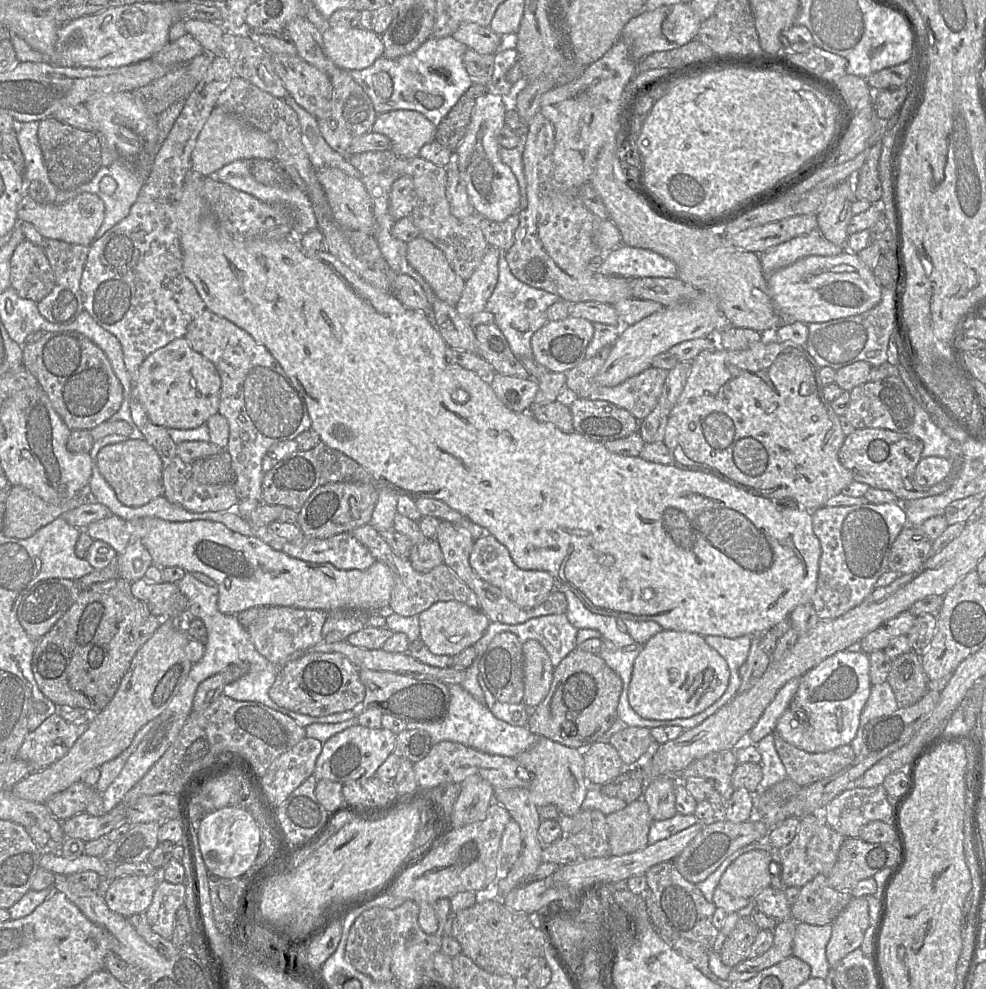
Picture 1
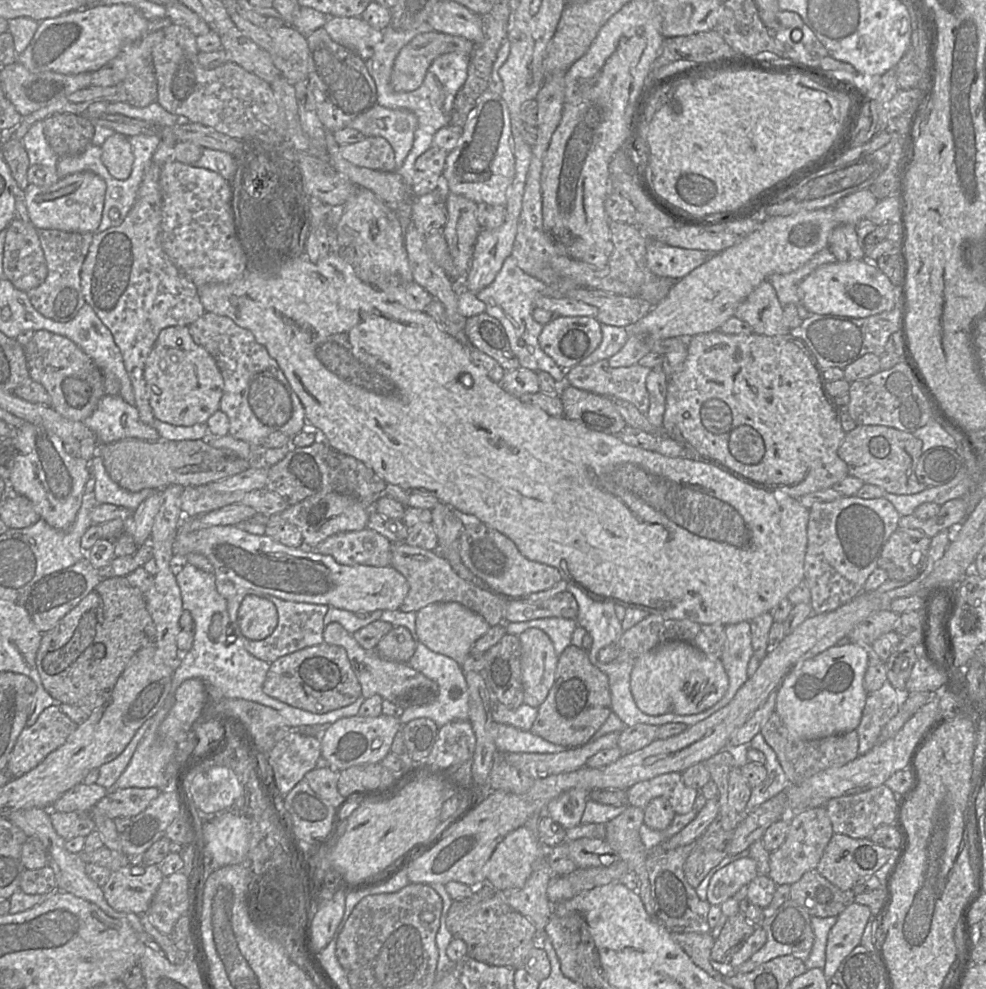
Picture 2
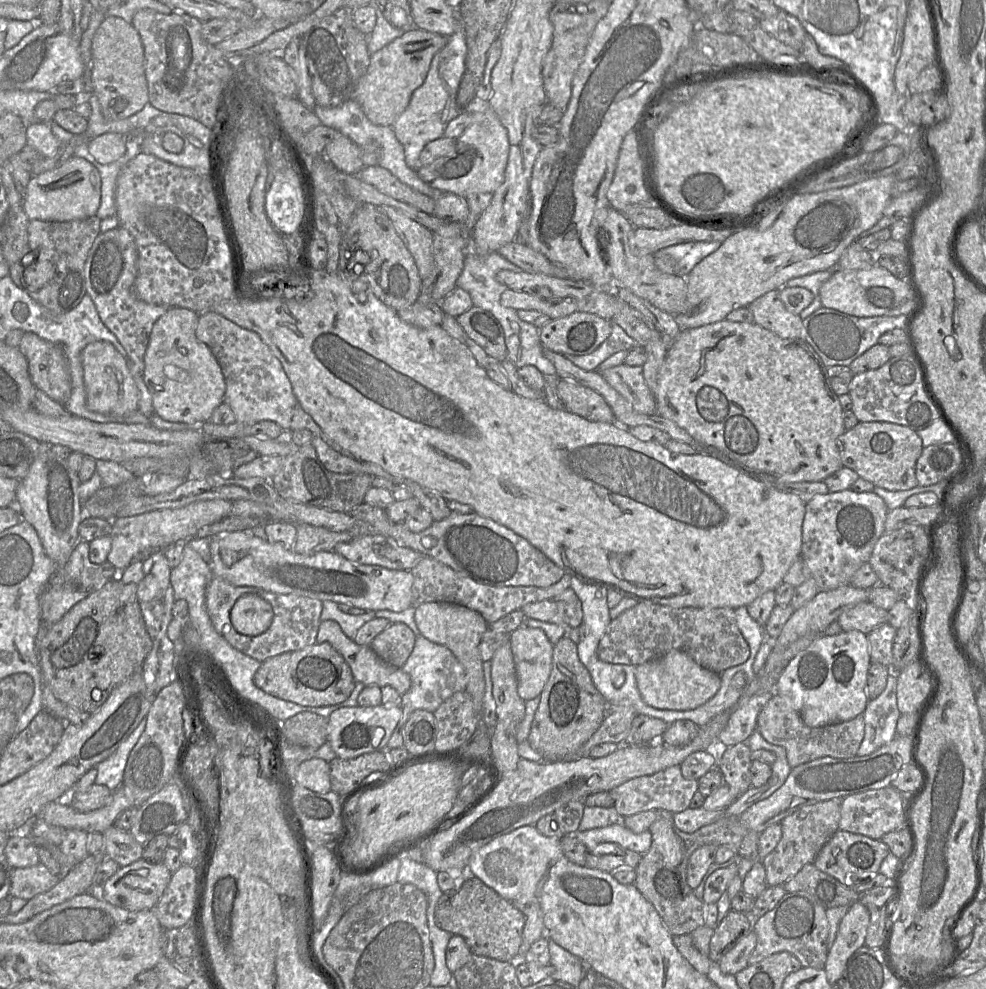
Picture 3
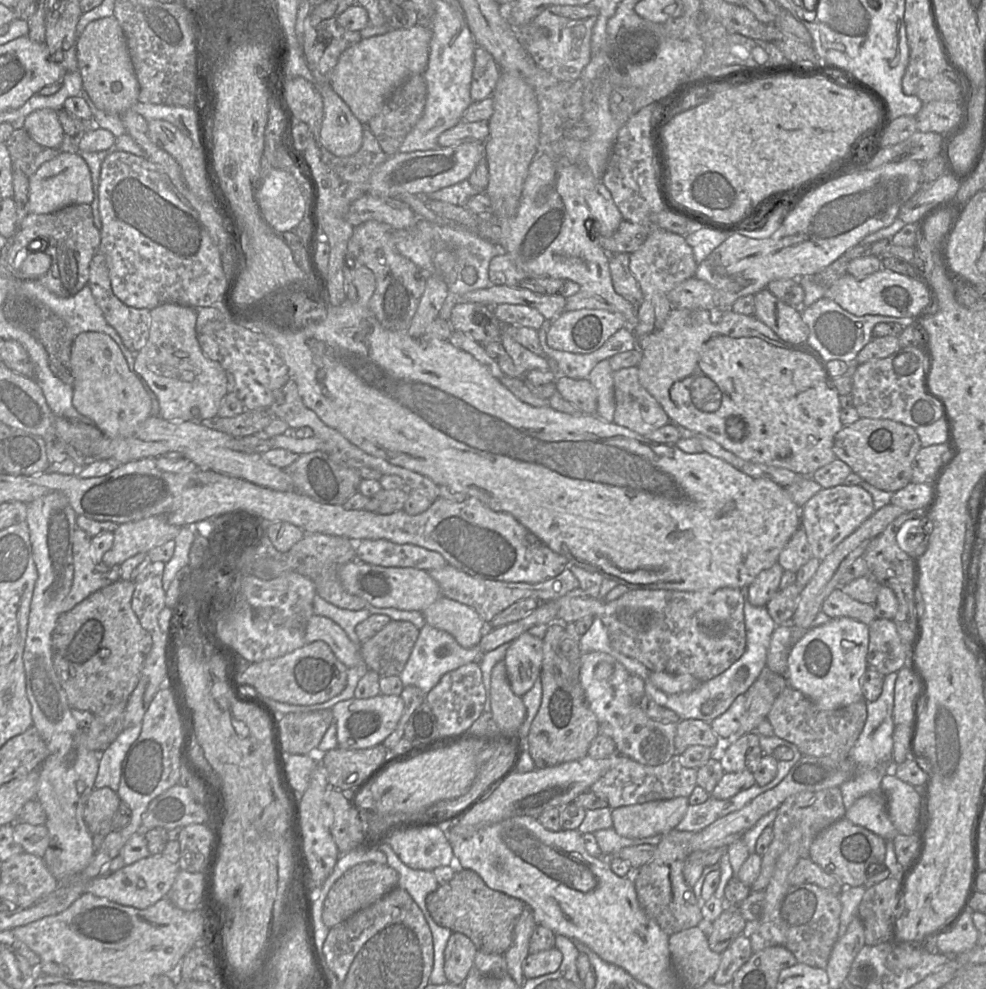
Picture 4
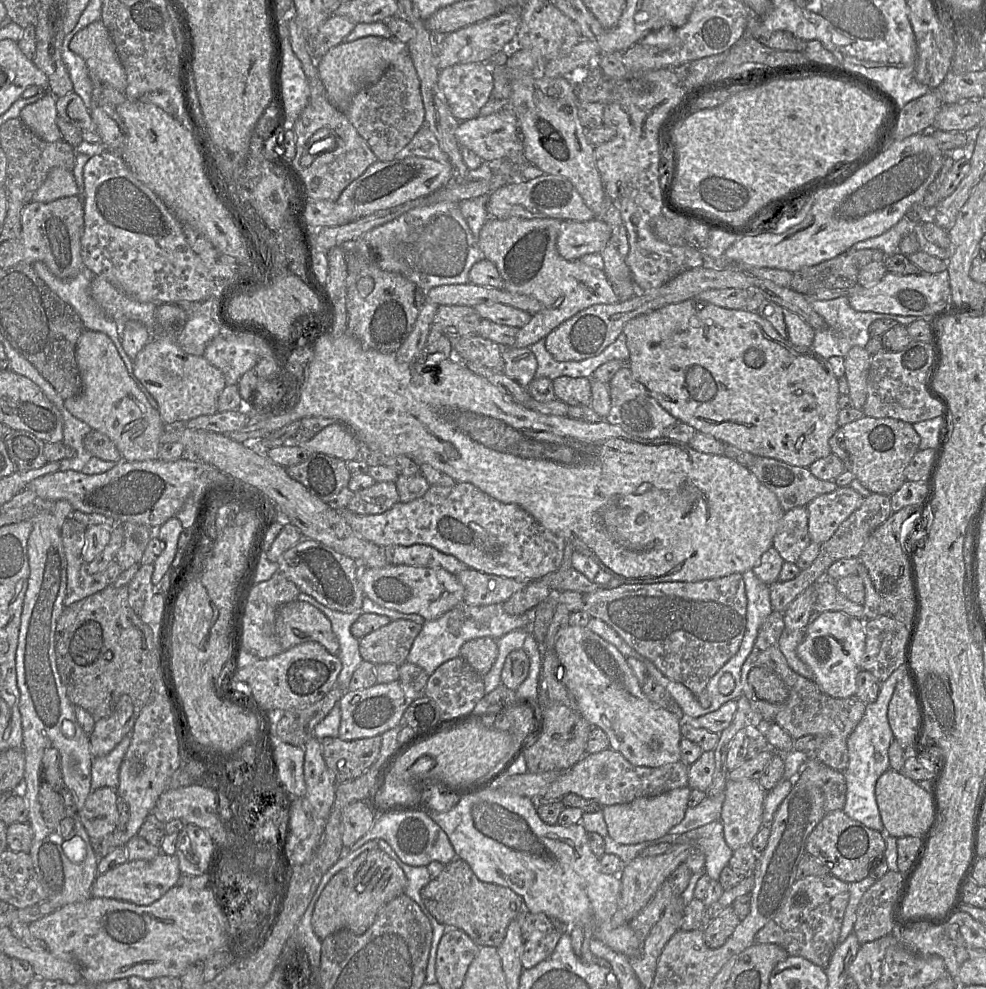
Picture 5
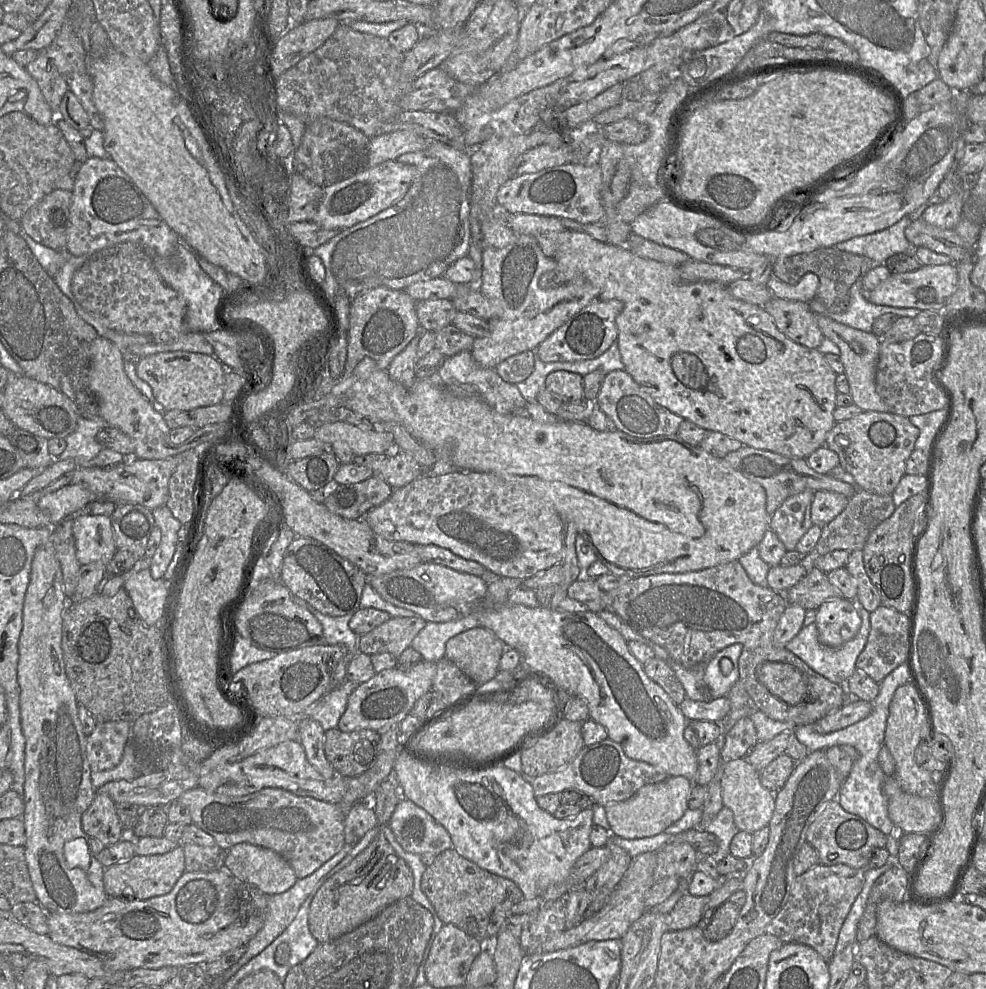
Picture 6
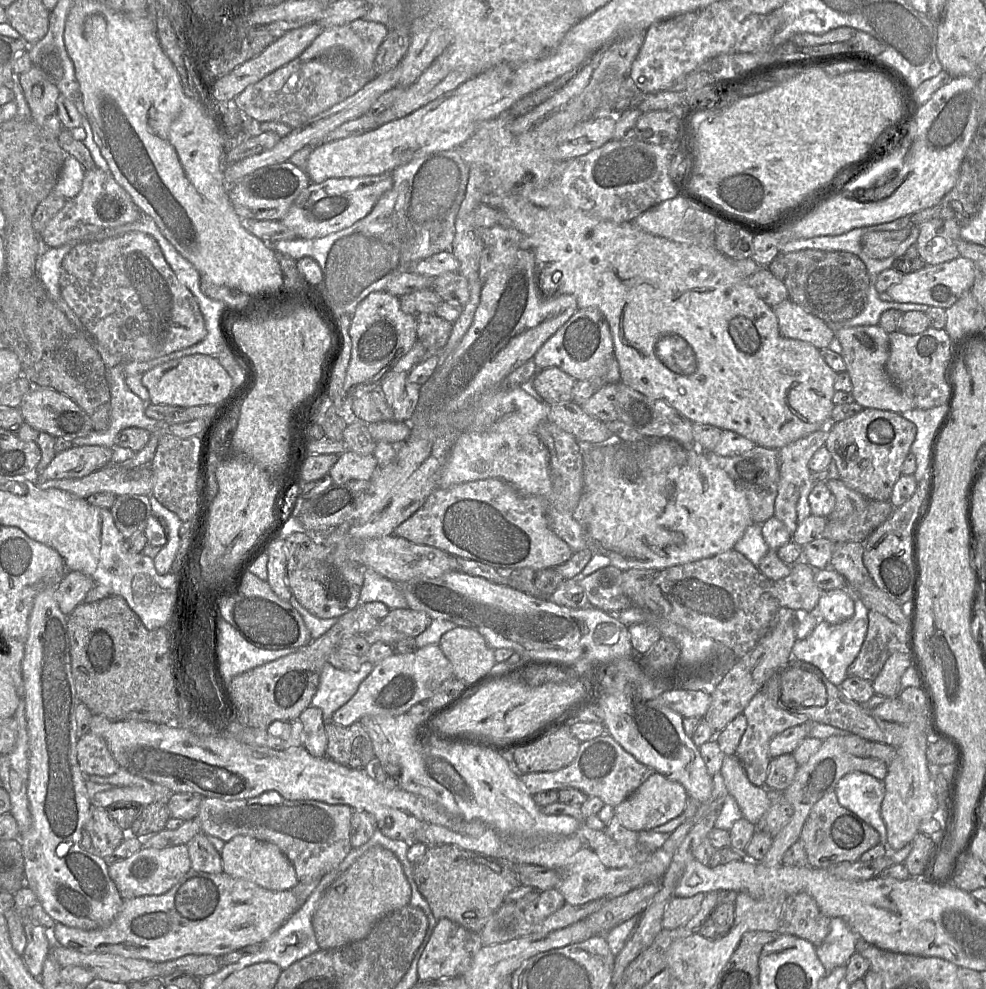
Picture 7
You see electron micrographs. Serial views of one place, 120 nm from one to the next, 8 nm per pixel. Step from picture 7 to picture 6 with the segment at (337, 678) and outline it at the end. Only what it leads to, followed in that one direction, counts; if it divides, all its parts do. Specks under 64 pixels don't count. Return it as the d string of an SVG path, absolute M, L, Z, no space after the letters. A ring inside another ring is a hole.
M344 681L308 708L304 716L310 716L319 722L324 731L336 728L346 710L350 695L359 685L356 681Z

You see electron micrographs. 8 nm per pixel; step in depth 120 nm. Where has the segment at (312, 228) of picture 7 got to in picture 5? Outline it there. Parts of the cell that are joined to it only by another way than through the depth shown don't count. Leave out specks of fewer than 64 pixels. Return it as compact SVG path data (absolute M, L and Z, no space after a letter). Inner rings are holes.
M412 156L391 161L378 160L353 180L341 193L337 203L350 208L354 219L359 219L380 210L392 208L408 200L430 195L450 184L455 179L452 165L433 159Z

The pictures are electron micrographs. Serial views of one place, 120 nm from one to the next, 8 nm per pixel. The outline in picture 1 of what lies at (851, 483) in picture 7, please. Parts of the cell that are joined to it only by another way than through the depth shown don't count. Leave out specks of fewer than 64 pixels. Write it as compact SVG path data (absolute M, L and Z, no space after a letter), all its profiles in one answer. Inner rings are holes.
M882 428L855 429L846 436L838 453L838 459L851 471L854 481L866 483L871 488L890 491L901 501L910 501L946 492L958 476L963 463L961 443L952 441L948 446L948 459L952 462L951 473L934 486L921 486L915 480L915 469L922 459L923 447L924 444L919 438L908 433L897 433Z

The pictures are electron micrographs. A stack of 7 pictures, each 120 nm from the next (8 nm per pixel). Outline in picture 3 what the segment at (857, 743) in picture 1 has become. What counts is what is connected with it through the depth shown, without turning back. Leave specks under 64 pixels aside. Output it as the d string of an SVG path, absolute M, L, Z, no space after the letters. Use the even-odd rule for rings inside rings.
M889 668L887 684L875 699L868 700L863 712L864 738L856 756L866 756L888 744L896 735L896 724L901 715L897 707L898 673Z

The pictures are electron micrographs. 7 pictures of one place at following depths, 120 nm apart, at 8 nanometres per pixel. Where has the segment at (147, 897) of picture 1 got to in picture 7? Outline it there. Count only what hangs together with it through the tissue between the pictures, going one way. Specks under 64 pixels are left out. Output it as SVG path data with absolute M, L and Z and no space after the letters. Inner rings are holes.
M186 844L163 849L142 847L130 857L108 866L109 876L124 900L162 895L190 870L191 861Z

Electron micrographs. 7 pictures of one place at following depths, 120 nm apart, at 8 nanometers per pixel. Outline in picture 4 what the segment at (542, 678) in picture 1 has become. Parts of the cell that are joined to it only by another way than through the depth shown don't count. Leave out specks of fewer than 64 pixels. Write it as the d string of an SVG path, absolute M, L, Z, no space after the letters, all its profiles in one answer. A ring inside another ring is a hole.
M528 631L522 633L510 643L504 661L512 691L524 696L540 678L543 640Z

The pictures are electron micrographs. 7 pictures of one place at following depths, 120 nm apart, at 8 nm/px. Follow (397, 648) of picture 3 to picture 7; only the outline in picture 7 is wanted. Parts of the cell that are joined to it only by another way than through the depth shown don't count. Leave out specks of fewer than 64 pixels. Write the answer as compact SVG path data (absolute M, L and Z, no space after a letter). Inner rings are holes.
M390 609L375 629L362 635L371 645L375 642L397 643L408 637L417 637L429 627L431 621L432 618L422 611Z

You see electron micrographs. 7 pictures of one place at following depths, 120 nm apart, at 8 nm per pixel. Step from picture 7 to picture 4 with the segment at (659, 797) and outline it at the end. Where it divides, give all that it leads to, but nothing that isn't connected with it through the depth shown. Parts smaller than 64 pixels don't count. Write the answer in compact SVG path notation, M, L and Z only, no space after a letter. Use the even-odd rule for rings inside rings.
M677 797L619 807L612 810L613 828L629 839L664 834L683 819L688 806L688 798Z

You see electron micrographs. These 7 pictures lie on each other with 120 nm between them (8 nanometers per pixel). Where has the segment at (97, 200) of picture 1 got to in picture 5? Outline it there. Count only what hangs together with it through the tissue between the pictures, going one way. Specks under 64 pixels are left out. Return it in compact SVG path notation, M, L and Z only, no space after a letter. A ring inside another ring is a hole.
M56 167L50 171L43 184L32 195L31 201L48 203L59 198L77 196L78 193L73 172Z

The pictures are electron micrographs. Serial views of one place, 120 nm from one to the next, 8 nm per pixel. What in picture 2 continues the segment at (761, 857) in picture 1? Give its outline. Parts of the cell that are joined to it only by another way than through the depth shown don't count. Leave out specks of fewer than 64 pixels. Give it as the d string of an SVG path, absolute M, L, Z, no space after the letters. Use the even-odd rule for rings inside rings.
M749 856L728 864L717 871L711 878L708 886L707 901L711 905L721 905L758 875L757 864Z

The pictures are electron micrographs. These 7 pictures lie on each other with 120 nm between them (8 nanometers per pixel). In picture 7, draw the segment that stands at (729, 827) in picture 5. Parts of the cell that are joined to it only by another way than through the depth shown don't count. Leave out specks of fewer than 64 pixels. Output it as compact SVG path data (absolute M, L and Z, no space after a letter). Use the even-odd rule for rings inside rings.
M735 755L724 757L720 773L729 795L733 796L745 819L757 825L770 806L768 790L765 786L752 784Z

